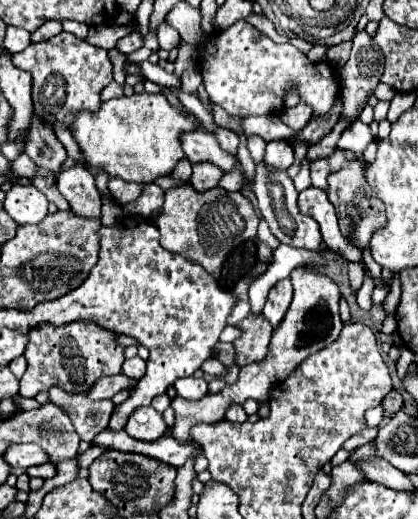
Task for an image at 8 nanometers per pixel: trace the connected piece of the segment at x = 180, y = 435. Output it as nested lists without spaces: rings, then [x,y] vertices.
[[[309,268],[293,270],[291,282],[293,282],[293,290],[295,290],[293,302],[289,306],[289,312],[285,314],[285,320],[281,322],[281,328],[273,330],[267,356],[255,364],[243,366],[239,372],[239,380],[233,386],[225,386],[217,394],[207,394],[201,400],[185,400],[181,396],[175,396],[171,402],[171,406],[175,408],[175,414],[177,414],[177,420],[173,426],[173,438],[177,438],[181,442],[191,442],[189,428],[193,424],[201,424],[201,422],[209,424],[209,422],[223,420],[225,408],[229,408],[229,404],[233,404],[233,402],[243,404],[249,398],[269,400],[269,392],[273,392],[273,384],[279,384],[281,380],[285,380],[285,376],[289,376],[289,372],[293,372],[307,356],[311,356],[313,352],[317,352],[317,350],[329,346],[333,340],[337,340],[337,336],[343,328],[343,322],[339,318],[341,292],[339,292],[337,284],[331,278],[327,278],[315,270],[309,270]]]

